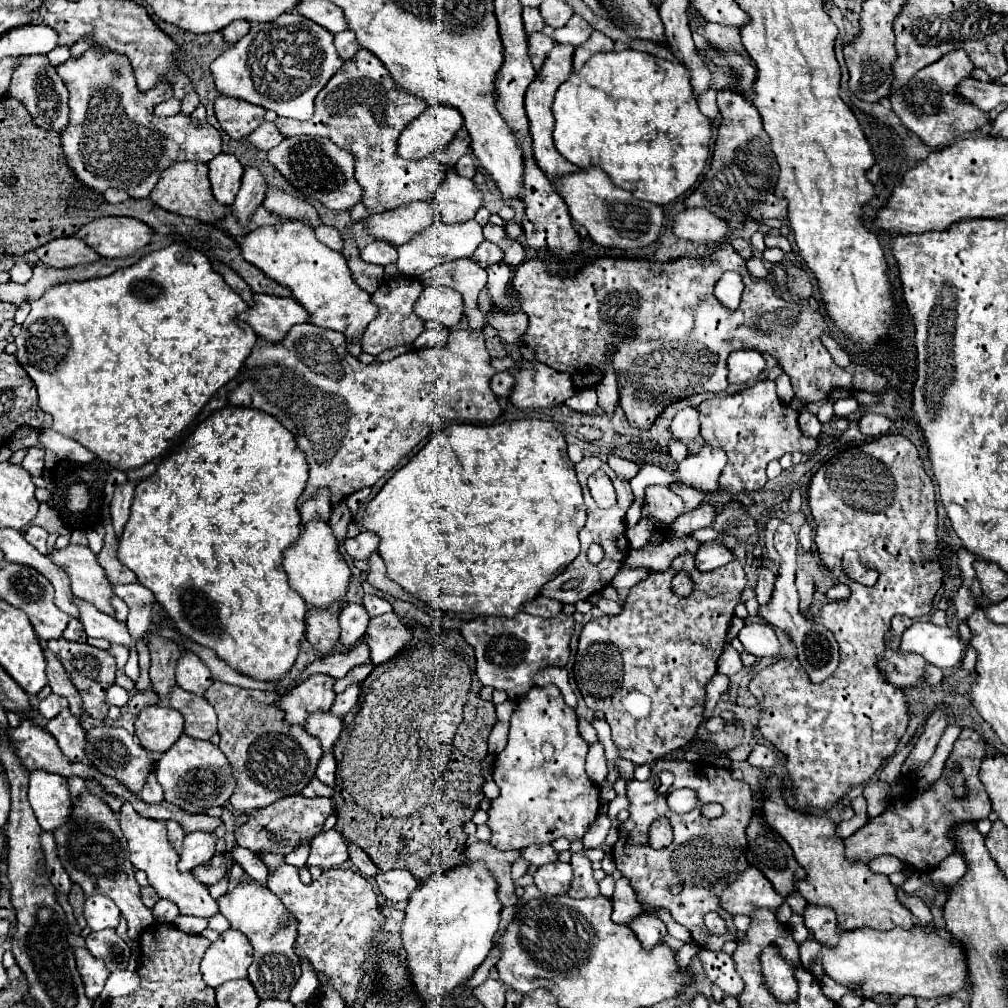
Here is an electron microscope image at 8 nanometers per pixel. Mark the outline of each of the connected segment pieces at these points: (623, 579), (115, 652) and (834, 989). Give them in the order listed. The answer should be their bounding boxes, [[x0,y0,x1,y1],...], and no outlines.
[[612,569,646,589],[108,645,128,669],[820,975,848,1002]]

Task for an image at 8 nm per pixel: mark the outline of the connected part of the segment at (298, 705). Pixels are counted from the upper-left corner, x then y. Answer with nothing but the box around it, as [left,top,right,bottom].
[278,675,336,725]

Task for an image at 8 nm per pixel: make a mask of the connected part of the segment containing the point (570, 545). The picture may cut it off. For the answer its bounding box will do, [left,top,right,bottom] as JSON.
[362,419,586,617]

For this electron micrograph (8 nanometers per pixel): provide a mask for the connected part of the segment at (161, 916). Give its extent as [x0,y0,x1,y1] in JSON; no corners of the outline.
[152,899,178,923]

